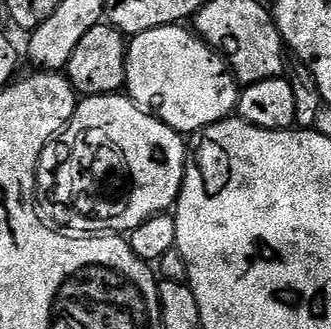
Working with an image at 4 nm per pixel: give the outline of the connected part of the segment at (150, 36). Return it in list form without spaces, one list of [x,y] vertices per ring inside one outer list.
[[[181,23],[165,24],[156,30],[148,30],[133,37],[126,49],[125,95],[140,110],[150,113],[172,130],[193,134],[235,115],[240,95],[240,85],[221,55],[202,41],[202,37]]]

